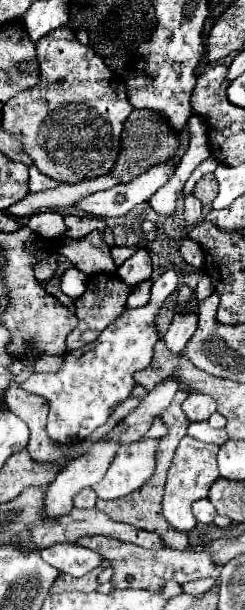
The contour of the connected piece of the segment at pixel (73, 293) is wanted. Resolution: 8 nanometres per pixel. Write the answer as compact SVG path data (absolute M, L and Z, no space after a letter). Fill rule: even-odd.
M74 266L66 270L60 278L61 292L73 300L81 296L85 286L87 286L87 276Z

